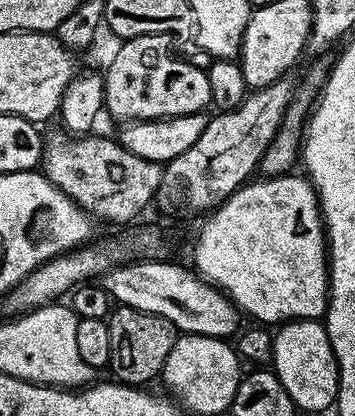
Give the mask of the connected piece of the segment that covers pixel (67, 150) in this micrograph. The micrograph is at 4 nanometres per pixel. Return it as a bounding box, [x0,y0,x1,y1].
[41,130,164,224]

